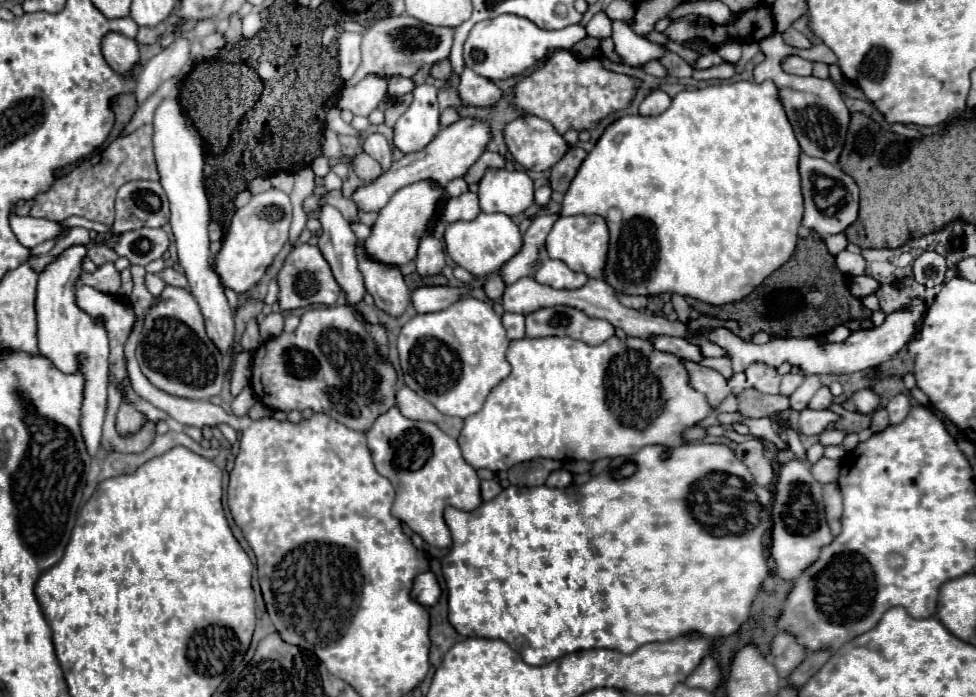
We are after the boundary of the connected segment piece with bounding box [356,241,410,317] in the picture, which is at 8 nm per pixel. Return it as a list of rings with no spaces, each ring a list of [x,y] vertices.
[[[362,241],[356,243],[356,259],[358,259],[358,269],[364,277],[364,287],[366,291],[374,297],[376,305],[390,313],[390,315],[402,315],[406,305],[410,303],[410,291],[404,283],[404,277],[396,265],[384,265],[374,261]]]

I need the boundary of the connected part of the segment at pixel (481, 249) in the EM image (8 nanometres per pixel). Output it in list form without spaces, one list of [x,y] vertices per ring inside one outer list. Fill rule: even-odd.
[[[480,213],[474,221],[450,223],[444,231],[444,241],[452,261],[478,279],[500,271],[500,267],[522,249],[522,233],[518,225],[504,213]]]

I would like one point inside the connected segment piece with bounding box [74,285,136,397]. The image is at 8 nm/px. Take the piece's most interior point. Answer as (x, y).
(117, 316)

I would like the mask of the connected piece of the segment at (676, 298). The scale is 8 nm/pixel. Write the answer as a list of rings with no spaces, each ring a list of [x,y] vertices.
[[[672,295],[672,303],[674,303],[674,311],[678,313],[678,319],[680,321],[688,321],[688,303],[684,301],[684,297],[680,295]]]

